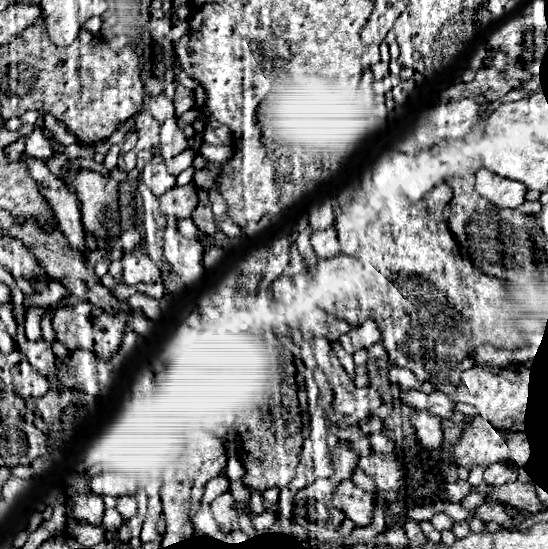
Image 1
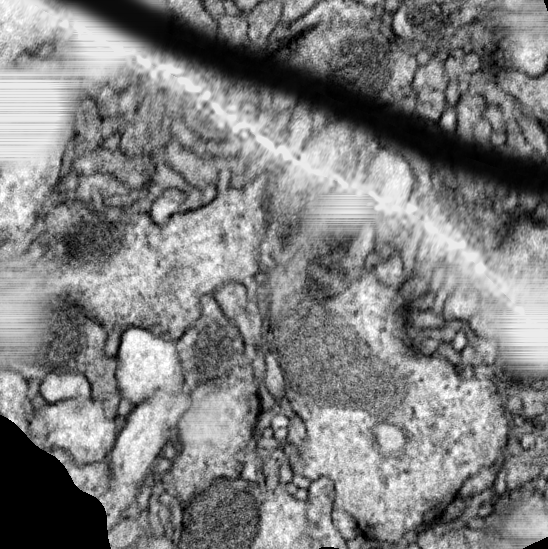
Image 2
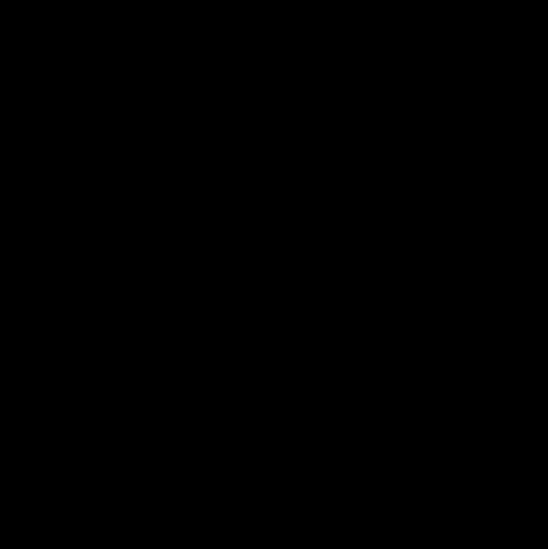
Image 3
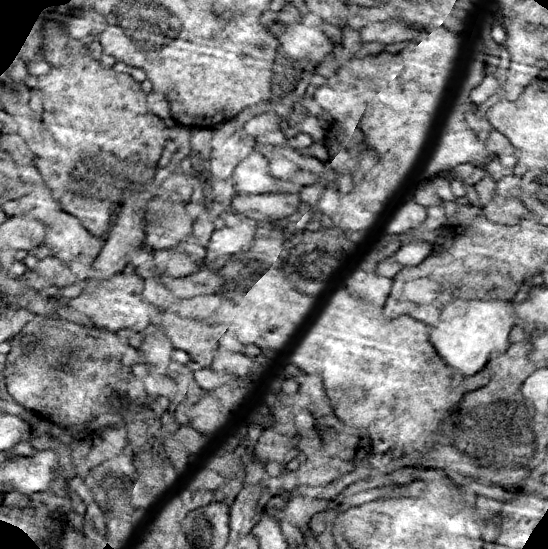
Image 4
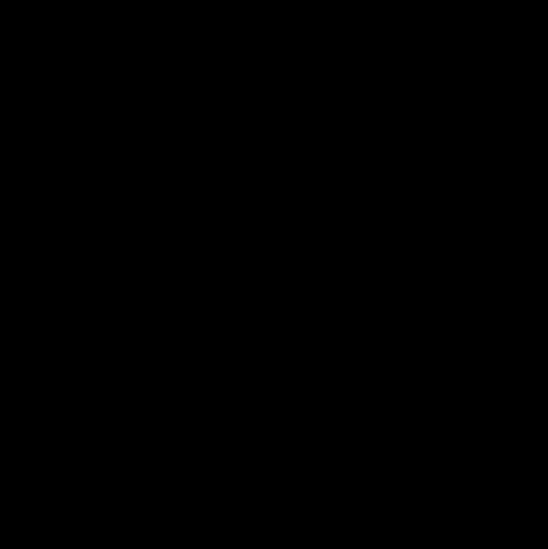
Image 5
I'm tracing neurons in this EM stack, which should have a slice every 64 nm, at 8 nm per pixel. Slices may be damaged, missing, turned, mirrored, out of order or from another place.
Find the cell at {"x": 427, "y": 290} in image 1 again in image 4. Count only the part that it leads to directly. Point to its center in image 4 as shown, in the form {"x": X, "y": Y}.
{"x": 385, "y": 381}

